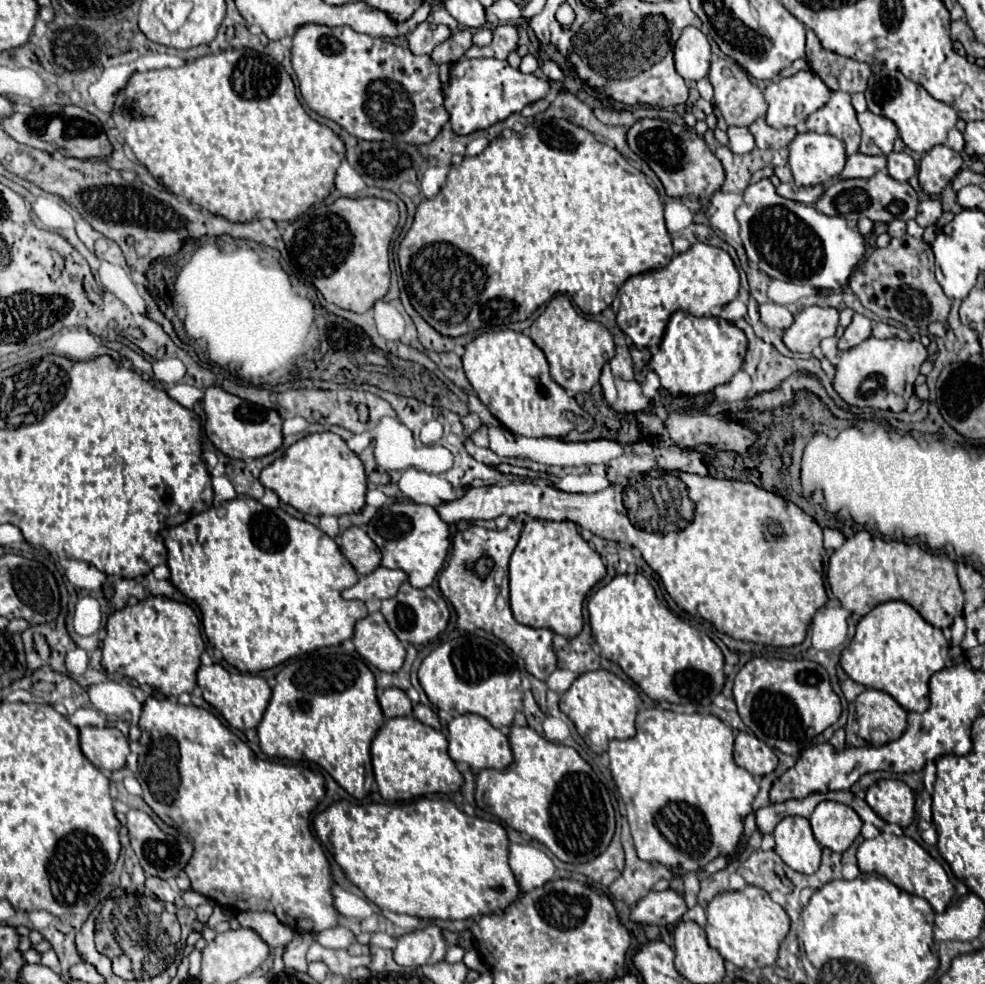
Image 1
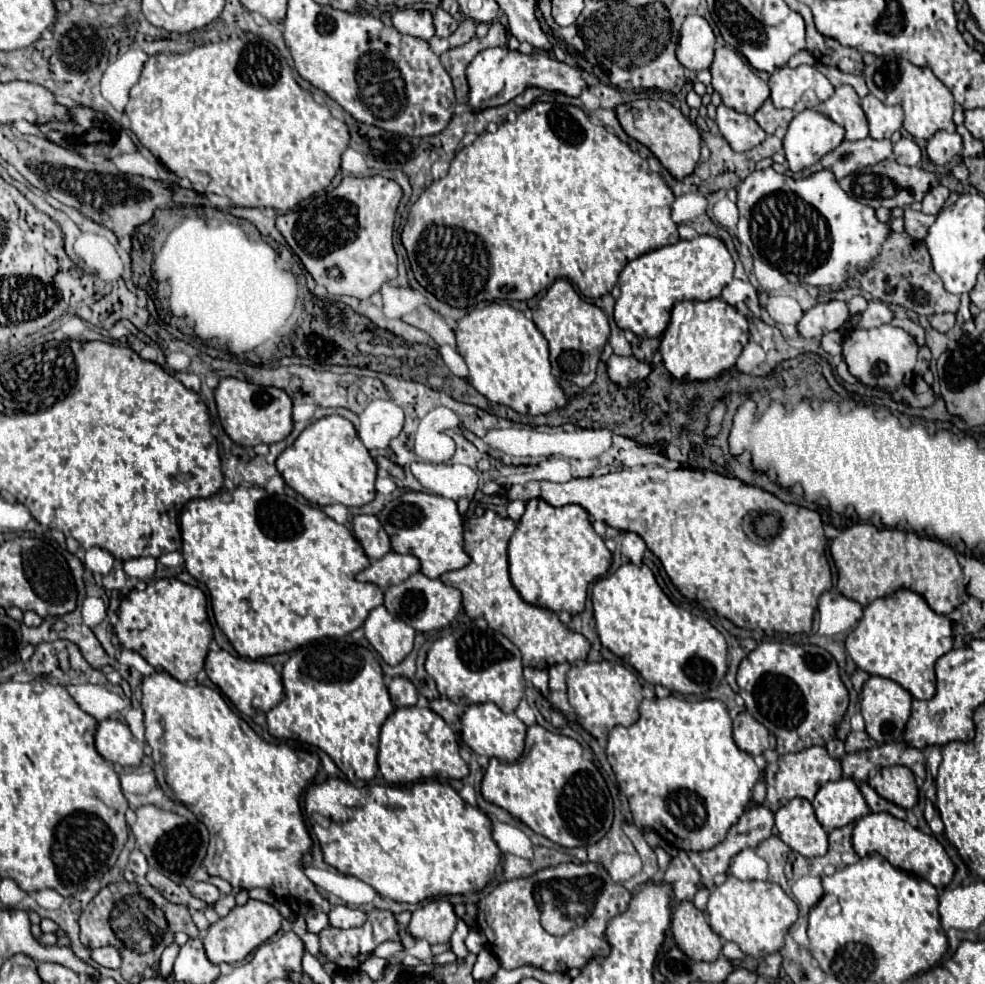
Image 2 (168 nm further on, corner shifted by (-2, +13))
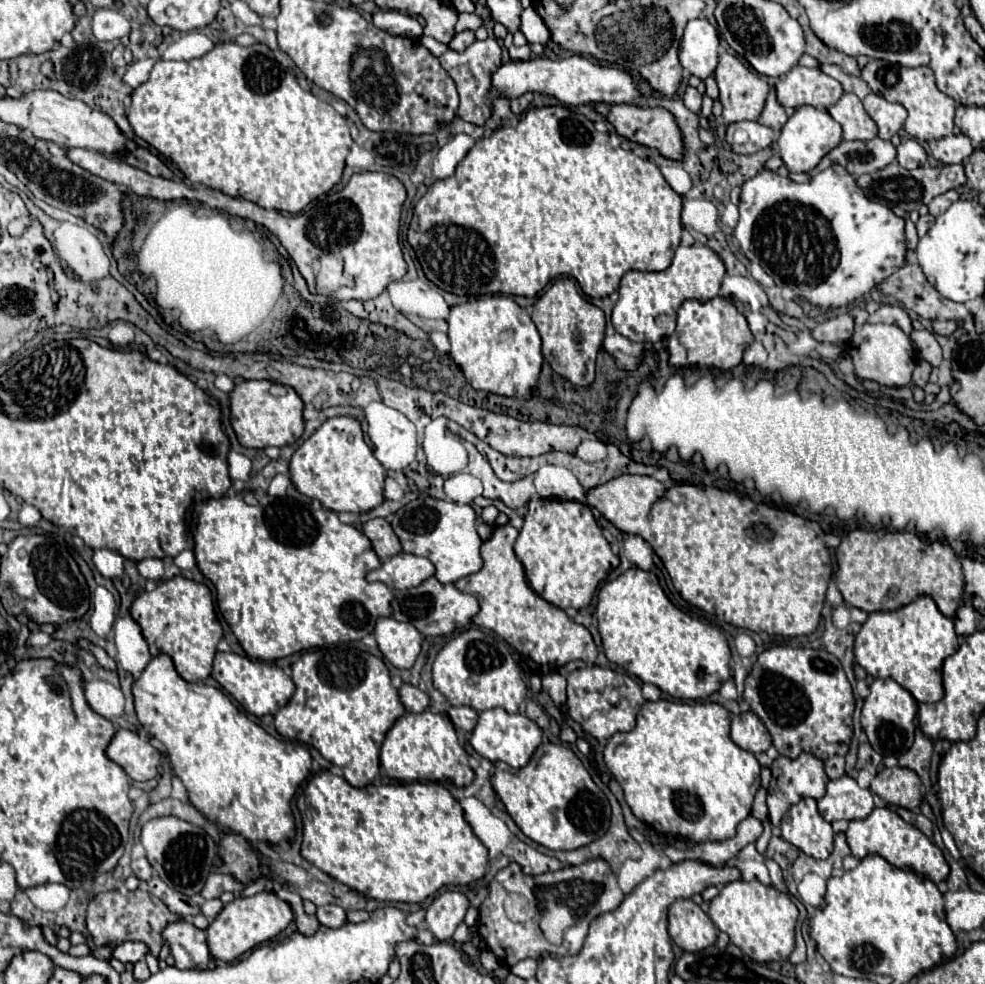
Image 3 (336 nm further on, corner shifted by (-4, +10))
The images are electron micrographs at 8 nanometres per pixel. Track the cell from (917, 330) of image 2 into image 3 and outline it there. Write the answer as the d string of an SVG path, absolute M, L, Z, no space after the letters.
M912 331L910 339L912 339L912 343L914 343L914 347L916 347L916 351L922 359L926 359L932 367L942 365L942 361L944 361L942 347L938 345L934 333L930 333L930 331Z

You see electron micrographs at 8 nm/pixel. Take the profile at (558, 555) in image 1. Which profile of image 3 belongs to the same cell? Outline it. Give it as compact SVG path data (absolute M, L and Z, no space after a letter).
M530 499L528 515L524 517L524 527L520 529L514 551L524 565L530 587L560 609L588 607L596 587L620 563L618 555L612 553L610 543L604 539L590 507L568 499Z

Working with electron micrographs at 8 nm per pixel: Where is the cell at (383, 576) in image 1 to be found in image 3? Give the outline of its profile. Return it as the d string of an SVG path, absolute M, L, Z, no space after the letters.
M398 553L382 563L380 569L368 573L368 581L382 581L390 589L408 589L416 587L428 577L434 575L434 565L426 557L418 557L412 553Z

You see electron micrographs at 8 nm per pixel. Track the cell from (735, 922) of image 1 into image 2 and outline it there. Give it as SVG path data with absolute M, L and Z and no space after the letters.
M728 876L728 880L710 892L708 900L708 922L712 930L728 942L740 946L740 950L754 958L764 958L778 952L784 946L784 936L798 918L798 908L794 900L778 884L768 880L738 880Z

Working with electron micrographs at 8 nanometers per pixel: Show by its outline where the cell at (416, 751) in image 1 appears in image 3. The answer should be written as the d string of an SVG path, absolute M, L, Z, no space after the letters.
M422 711L418 715L406 713L394 723L382 743L380 765L388 777L398 781L452 781L456 787L464 787L474 781L468 753L458 743L454 725L444 715L432 711Z

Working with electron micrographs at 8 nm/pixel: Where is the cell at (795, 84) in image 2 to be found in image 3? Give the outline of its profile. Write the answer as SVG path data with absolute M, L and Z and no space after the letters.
M794 65L776 83L778 101L784 107L812 105L816 109L830 109L842 95L842 85L830 75L822 73L818 67L808 69Z

